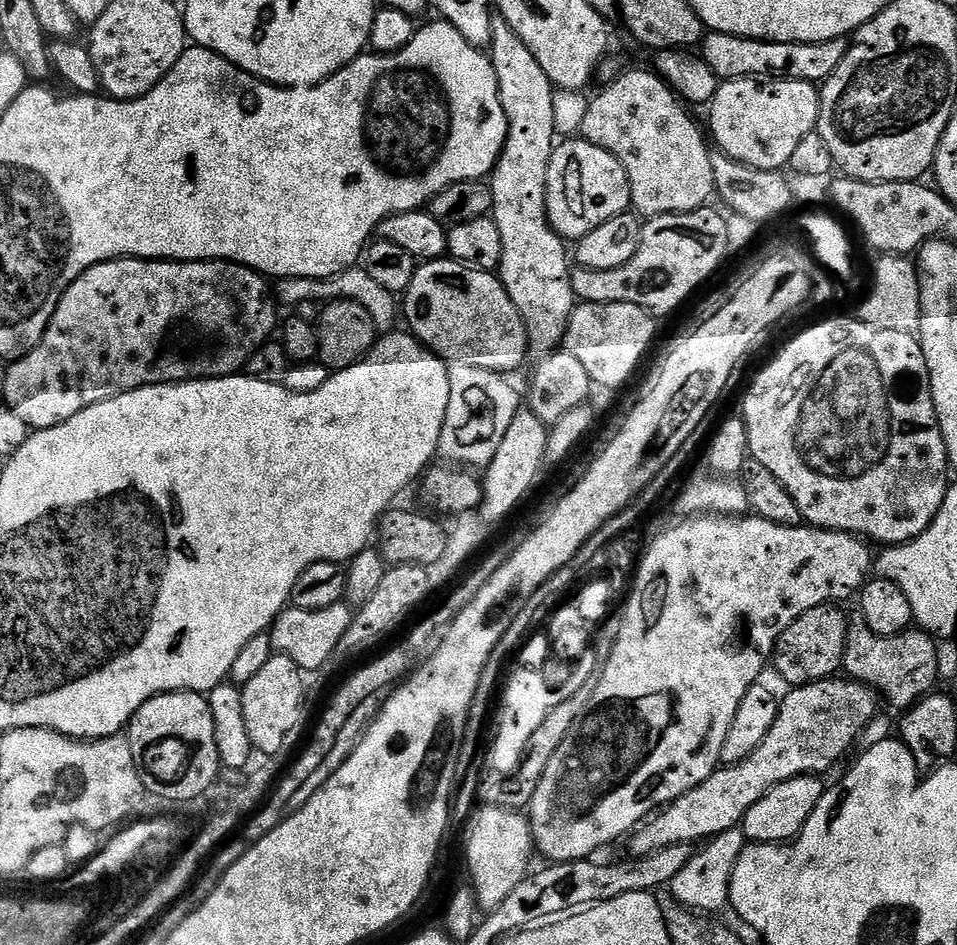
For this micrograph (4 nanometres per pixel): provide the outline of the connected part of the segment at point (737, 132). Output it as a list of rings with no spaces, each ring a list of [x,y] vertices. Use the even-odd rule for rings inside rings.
[[[783,78],[726,80],[710,105],[712,136],[721,153],[758,170],[774,172],[788,168],[790,154],[806,134],[817,131],[820,88],[810,82]]]

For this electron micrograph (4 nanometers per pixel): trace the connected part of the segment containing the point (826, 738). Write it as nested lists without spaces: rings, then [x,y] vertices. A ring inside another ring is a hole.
[[[833,678],[830,680],[819,680],[813,684],[802,684],[791,689],[792,692],[786,695],[780,702],[780,713],[770,726],[770,734],[762,738],[762,746],[737,764],[725,764],[716,769],[706,782],[694,786],[684,796],[679,796],[677,800],[672,801],[663,810],[657,811],[643,826],[637,827],[631,833],[633,857],[649,856],[666,846],[675,844],[692,844],[707,841],[709,838],[722,834],[726,830],[737,827],[743,821],[744,815],[754,806],[754,802],[762,799],[774,786],[786,782],[790,778],[799,776],[811,776],[813,774],[824,774],[827,768],[832,768],[852,746],[859,741],[864,728],[876,717],[878,707],[876,700],[878,696],[867,684],[859,683],[851,678]]]

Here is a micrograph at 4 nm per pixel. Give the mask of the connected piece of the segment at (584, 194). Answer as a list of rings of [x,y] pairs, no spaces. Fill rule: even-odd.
[[[583,138],[557,143],[548,171],[548,221],[559,236],[568,242],[578,242],[590,230],[598,230],[602,222],[610,222],[610,218],[631,208],[630,182],[614,154]]]

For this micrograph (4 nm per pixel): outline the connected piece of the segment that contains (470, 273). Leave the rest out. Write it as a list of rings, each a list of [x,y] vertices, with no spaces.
[[[445,258],[421,263],[416,269],[408,291],[402,296],[402,316],[408,319],[407,331],[415,336],[428,351],[439,356],[449,365],[478,366],[482,370],[512,374],[530,356],[526,326],[522,314],[510,302],[510,294],[502,286],[499,275],[482,268],[471,268],[459,260]]]

